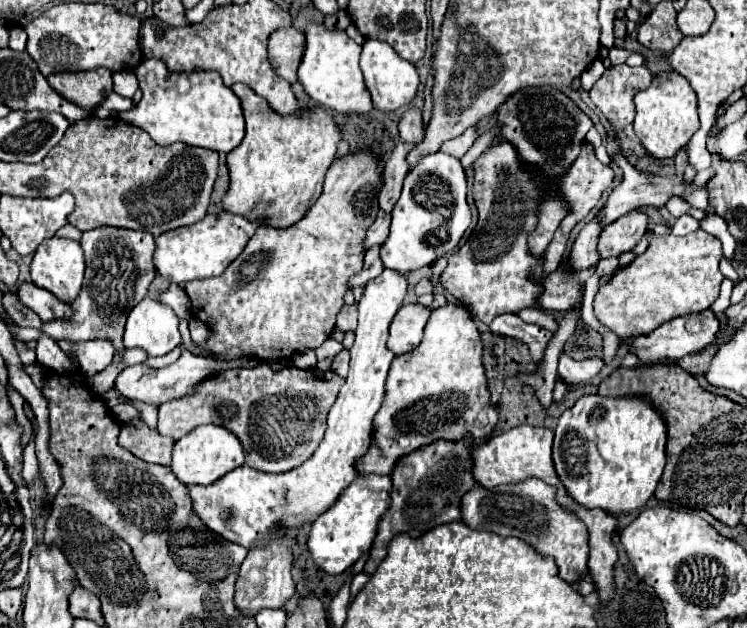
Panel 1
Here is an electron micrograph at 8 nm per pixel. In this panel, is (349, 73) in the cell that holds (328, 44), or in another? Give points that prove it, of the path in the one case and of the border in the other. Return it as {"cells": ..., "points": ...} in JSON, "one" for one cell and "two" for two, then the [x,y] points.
{"cells":"one","points":[[348,74]]}

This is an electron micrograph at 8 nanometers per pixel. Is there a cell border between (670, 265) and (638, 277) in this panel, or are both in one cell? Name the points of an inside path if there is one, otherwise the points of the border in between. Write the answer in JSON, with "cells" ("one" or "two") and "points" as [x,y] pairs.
{"cells":"one","points":[[638,276]]}

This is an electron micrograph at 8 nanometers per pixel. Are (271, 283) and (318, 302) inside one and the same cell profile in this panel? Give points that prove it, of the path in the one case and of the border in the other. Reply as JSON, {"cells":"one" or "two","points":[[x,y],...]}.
{"cells":"one","points":[[297,289]]}

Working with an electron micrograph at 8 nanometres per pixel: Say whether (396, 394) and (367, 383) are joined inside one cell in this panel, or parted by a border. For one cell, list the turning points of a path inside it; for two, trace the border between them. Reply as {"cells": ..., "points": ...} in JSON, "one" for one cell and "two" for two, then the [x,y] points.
{"cells":"two","points":[[356,464],[370,449],[373,436],[373,421],[384,401],[385,383],[395,356]]}

